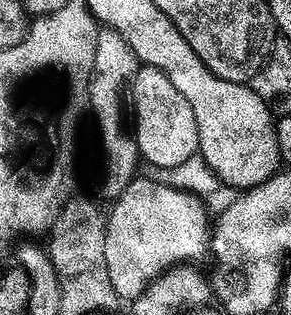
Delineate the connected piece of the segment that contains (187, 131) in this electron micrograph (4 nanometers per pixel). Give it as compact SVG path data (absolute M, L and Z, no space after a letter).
M141 65L133 76L131 117L135 122L137 151L142 162L147 161L160 171L172 169L198 156L199 127L195 123L195 111L191 111L191 103L183 99L183 91L179 91L179 87L159 71L159 67Z

